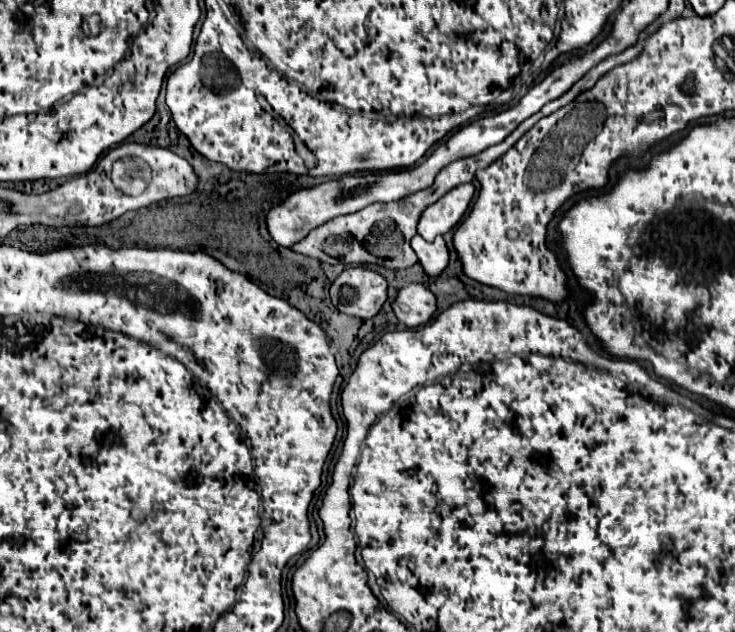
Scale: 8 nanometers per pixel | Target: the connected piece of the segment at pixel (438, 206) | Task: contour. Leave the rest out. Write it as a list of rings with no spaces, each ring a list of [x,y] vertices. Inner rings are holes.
[[[471,182],[451,188],[443,198],[423,210],[417,224],[417,232],[425,240],[433,240],[435,236],[447,234],[447,230],[451,230],[463,218],[473,194],[475,186]]]

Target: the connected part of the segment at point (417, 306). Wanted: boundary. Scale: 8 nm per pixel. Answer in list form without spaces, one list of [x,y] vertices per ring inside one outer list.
[[[409,284],[397,292],[391,308],[399,322],[407,328],[417,328],[431,320],[437,306],[433,292],[425,284]]]

